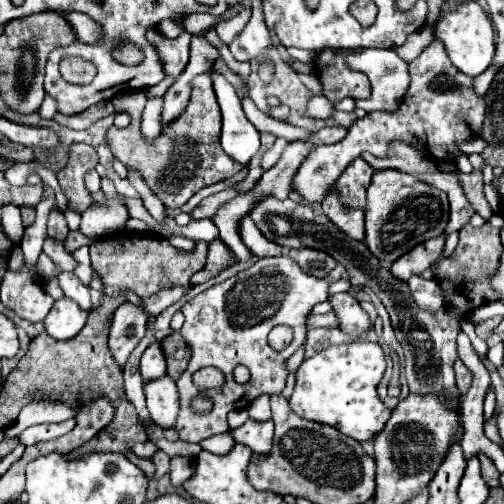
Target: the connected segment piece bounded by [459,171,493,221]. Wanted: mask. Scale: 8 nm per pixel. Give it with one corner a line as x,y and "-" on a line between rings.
473,171
469,175
461,175
459,173
459,179
463,179
463,189
465,189
469,201
475,205
477,213
485,221
489,221
491,215
493,215
493,211
491,211
491,207
487,205
485,197
483,197
483,175
481,175
481,171

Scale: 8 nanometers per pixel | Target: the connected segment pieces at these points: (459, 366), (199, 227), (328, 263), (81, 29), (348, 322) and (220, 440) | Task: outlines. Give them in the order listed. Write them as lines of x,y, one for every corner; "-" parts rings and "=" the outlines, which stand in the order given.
457,359
455,361
455,377
457,377
457,389
459,389
459,393
463,395
463,393
467,393
467,389
471,387
471,371
=
201,219
201,221
191,221
189,225
187,225
187,231
191,231
189,233
189,237
193,239
193,241
213,241
213,239
217,239
217,233
215,233
215,225
211,225
211,219
=
291,249
289,257
295,259
305,273
313,273
315,277
327,277
337,265
331,255
315,249
=
61,11
63,17
67,19
67,23
71,25
75,37
83,43
91,43
91,41
97,41
101,37
101,29
99,29
99,23
91,21
87,15
83,13
75,13
75,11
=
337,293
329,299
333,303
333,309
339,317
339,327
343,333
351,335
351,337
359,337
363,333
369,331
369,317
367,313
361,309
361,305
357,303
355,297
351,297
349,293
=
229,433
213,435
213,437
201,441
201,447
203,447
205,451
215,453
215,455
227,455
227,453
233,449
233,445
235,445
235,441
231,441
231,435
229,435

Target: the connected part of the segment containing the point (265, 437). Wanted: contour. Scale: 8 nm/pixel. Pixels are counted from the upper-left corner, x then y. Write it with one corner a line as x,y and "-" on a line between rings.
247,421
245,425
231,429
229,431
233,439
241,445
247,445
253,453
259,455
269,455
271,453
271,443
273,443
273,423
257,423
257,421

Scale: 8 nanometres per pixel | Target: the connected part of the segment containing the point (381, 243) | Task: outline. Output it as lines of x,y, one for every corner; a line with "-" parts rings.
395,169
377,171
373,175
373,181
367,189
365,245
379,261
395,263
415,245
443,235
447,221
449,221
449,201
443,191
429,187
419,179
415,179
413,175

